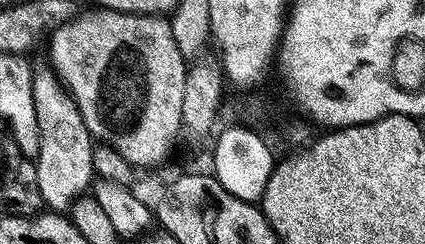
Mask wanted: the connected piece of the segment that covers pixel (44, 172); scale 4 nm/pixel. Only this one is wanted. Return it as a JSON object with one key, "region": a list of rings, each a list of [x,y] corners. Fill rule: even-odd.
{"region":[[[43,64],[33,73],[33,98],[40,142],[35,157],[36,170],[33,170],[37,189],[42,203],[50,211],[68,211],[81,195],[84,195],[95,178],[94,154],[95,141],[83,122],[78,106],[61,83],[52,67]]]}

